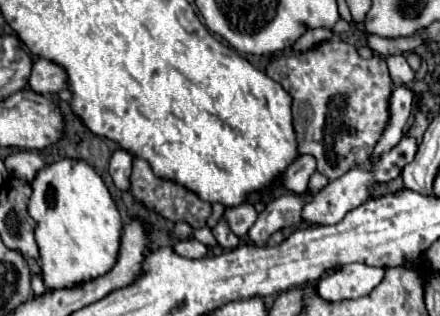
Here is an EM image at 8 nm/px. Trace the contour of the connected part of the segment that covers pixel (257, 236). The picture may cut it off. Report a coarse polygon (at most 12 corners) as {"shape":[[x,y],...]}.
{"shape":[[315,173],[309,191],[271,199],[249,229],[255,245],[275,231],[303,223],[303,205],[329,183]]}

